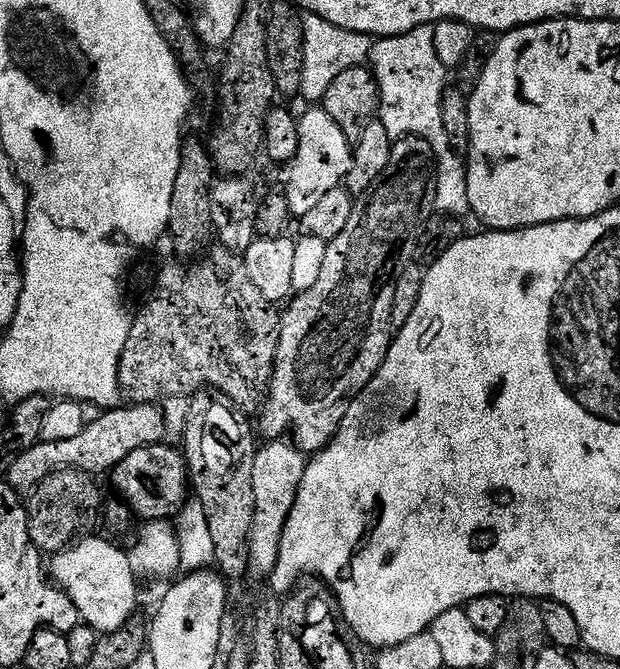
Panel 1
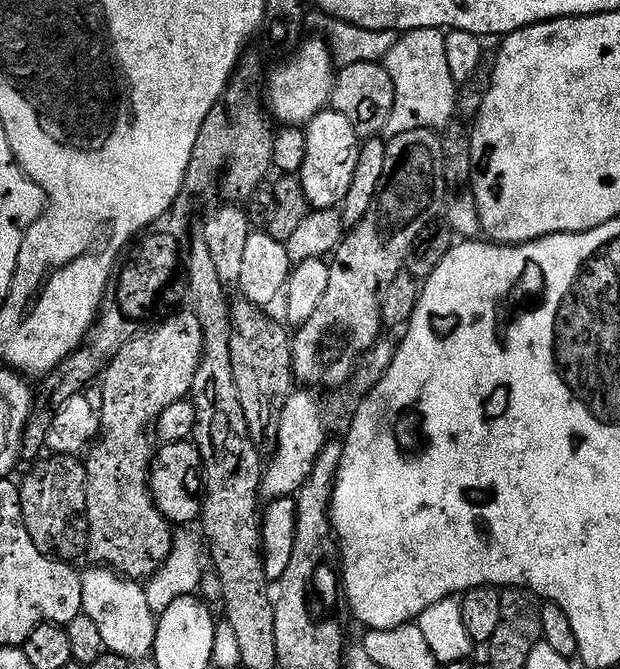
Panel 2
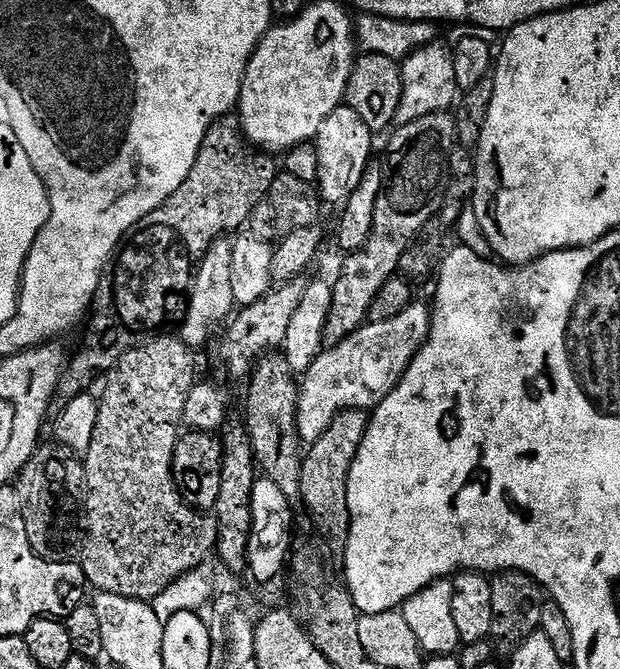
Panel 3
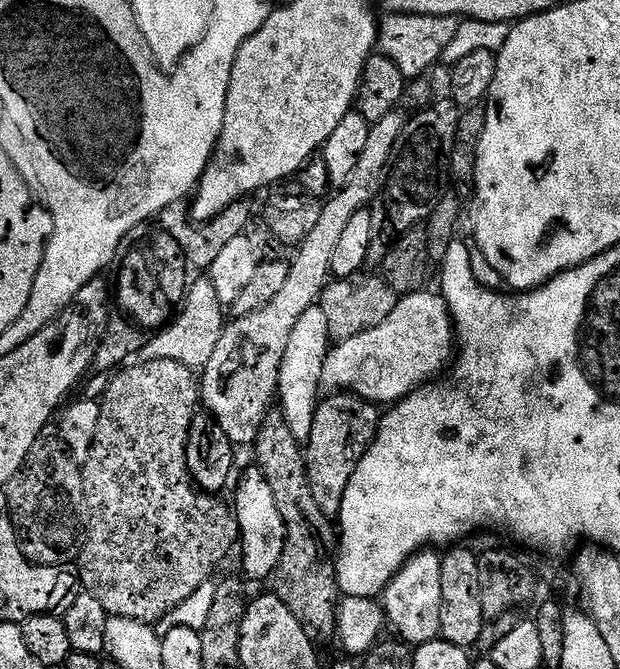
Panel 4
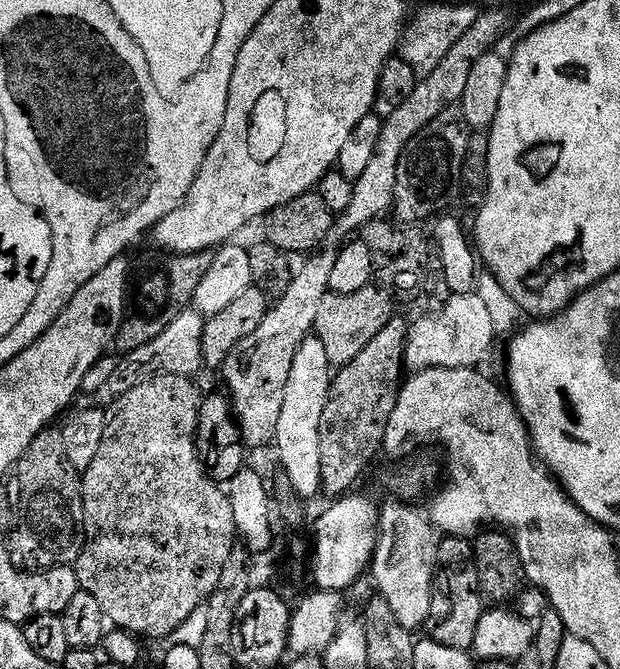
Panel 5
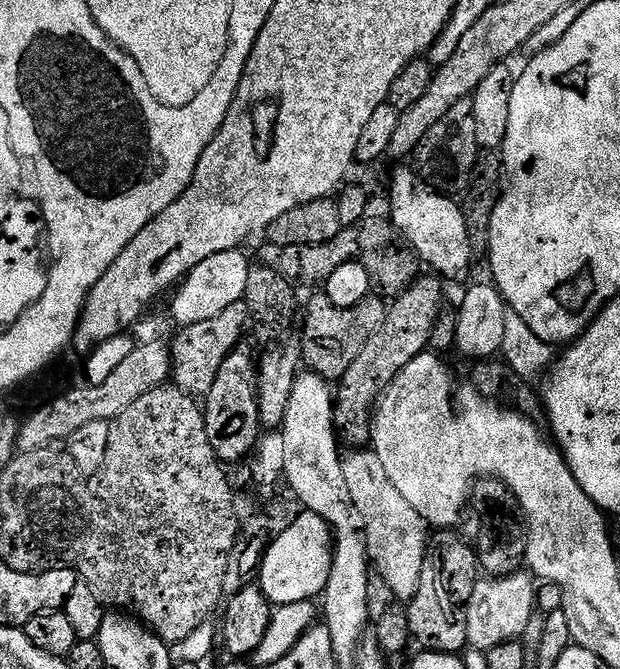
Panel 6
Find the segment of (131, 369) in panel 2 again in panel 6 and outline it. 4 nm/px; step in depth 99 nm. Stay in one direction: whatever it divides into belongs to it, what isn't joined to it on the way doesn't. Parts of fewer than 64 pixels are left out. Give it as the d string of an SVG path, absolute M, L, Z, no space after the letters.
M161 386L150 389L142 394L136 402L110 423L110 442L106 446L106 458L98 474L90 477L86 484L86 531L88 540L84 543L84 552L78 561L78 572L82 580L92 587L94 594L101 603L112 610L123 610L131 614L137 620L156 633L165 644L171 646L189 638L198 626L202 626L210 620L211 612L216 607L221 607L226 593L223 590L225 581L227 560L230 558L235 546L235 538L238 534L238 520L234 514L234 502L237 493L232 490L232 484L228 481L225 465L214 454L210 446L210 438L206 438L206 426L204 425L204 409L198 403L197 397L189 396L175 386Z

